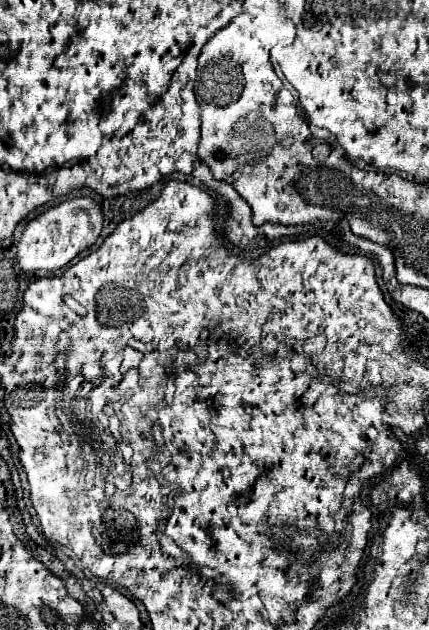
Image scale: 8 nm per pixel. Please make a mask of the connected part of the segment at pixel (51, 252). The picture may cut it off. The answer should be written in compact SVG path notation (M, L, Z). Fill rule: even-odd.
M79 196L65 200L57 206L47 208L43 214L25 224L23 234L17 242L17 262L23 272L59 270L67 266L85 248L89 248L101 234L101 228L103 228L103 212L93 198Z

